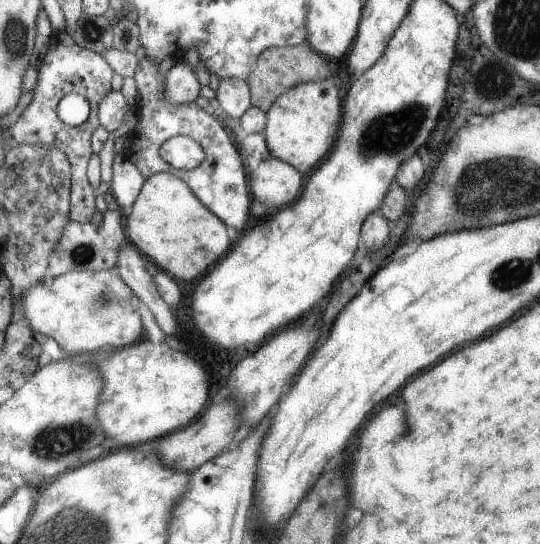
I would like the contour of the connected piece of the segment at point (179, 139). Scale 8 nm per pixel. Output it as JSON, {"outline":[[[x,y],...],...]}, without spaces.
{"outline":[[[176,135],[167,139],[158,150],[158,154],[179,170],[193,170],[204,161],[204,148],[192,137]]]}

